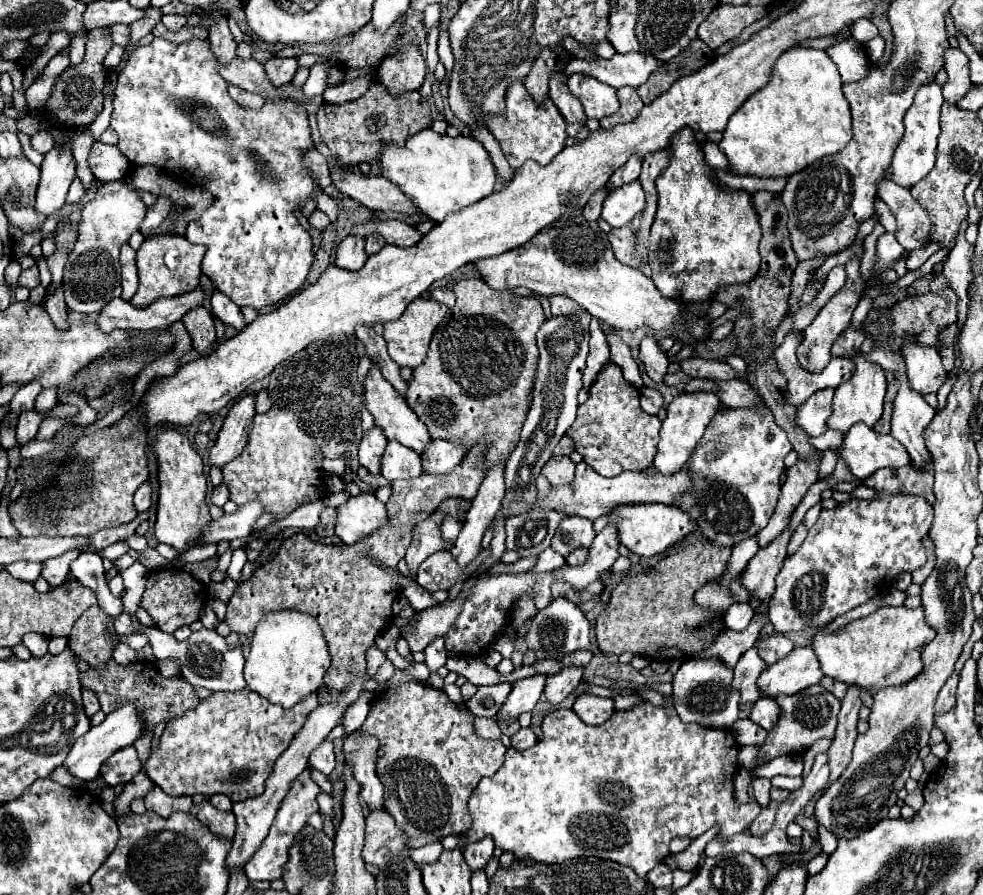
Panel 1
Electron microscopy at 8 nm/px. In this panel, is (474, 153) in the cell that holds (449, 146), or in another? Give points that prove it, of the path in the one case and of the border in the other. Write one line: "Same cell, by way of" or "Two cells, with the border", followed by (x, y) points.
Same cell, by way of (460, 149)

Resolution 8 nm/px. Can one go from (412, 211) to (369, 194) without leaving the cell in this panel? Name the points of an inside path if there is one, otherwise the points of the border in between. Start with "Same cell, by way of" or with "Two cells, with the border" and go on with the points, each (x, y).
Same cell, by way of (390, 205)

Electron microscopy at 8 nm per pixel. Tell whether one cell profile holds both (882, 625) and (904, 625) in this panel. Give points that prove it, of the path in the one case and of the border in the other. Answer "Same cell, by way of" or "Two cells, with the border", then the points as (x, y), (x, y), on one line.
Same cell, by way of (893, 632)

